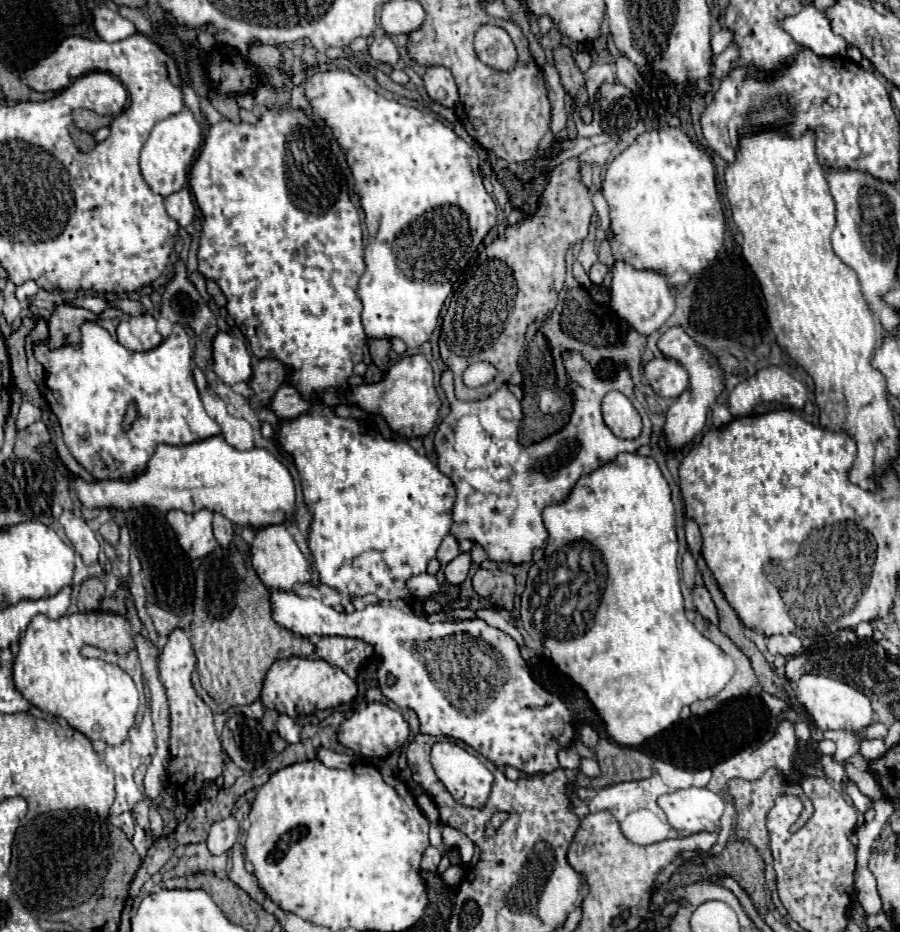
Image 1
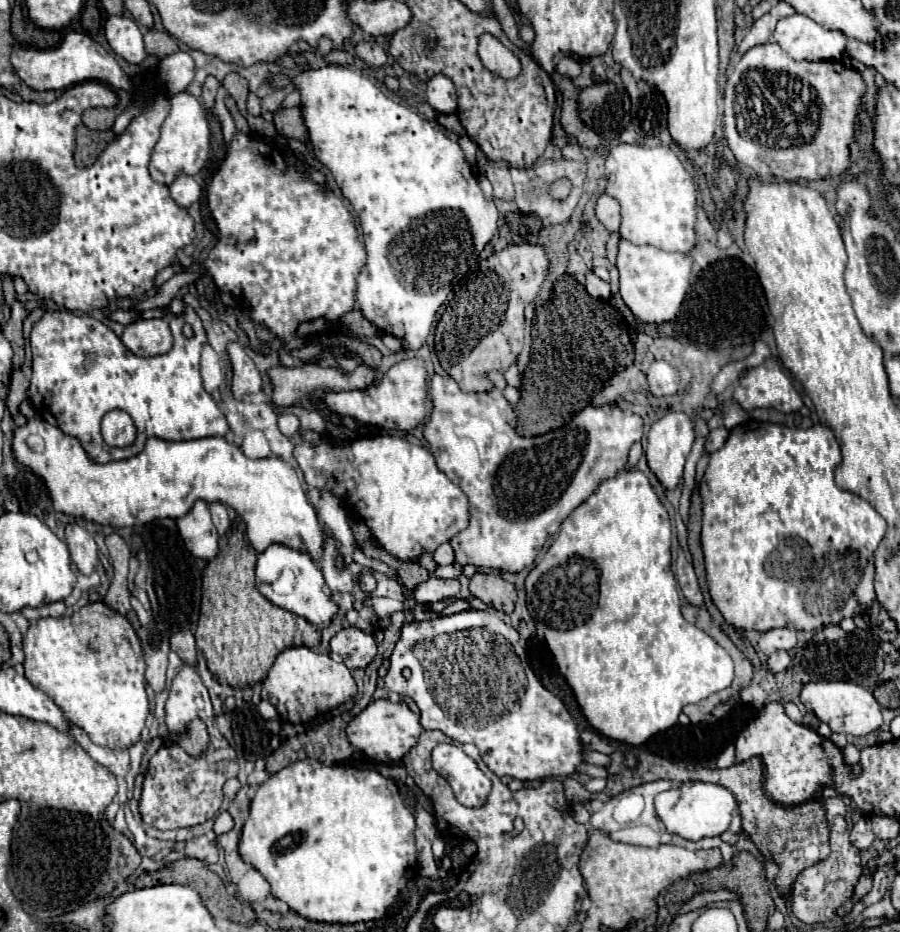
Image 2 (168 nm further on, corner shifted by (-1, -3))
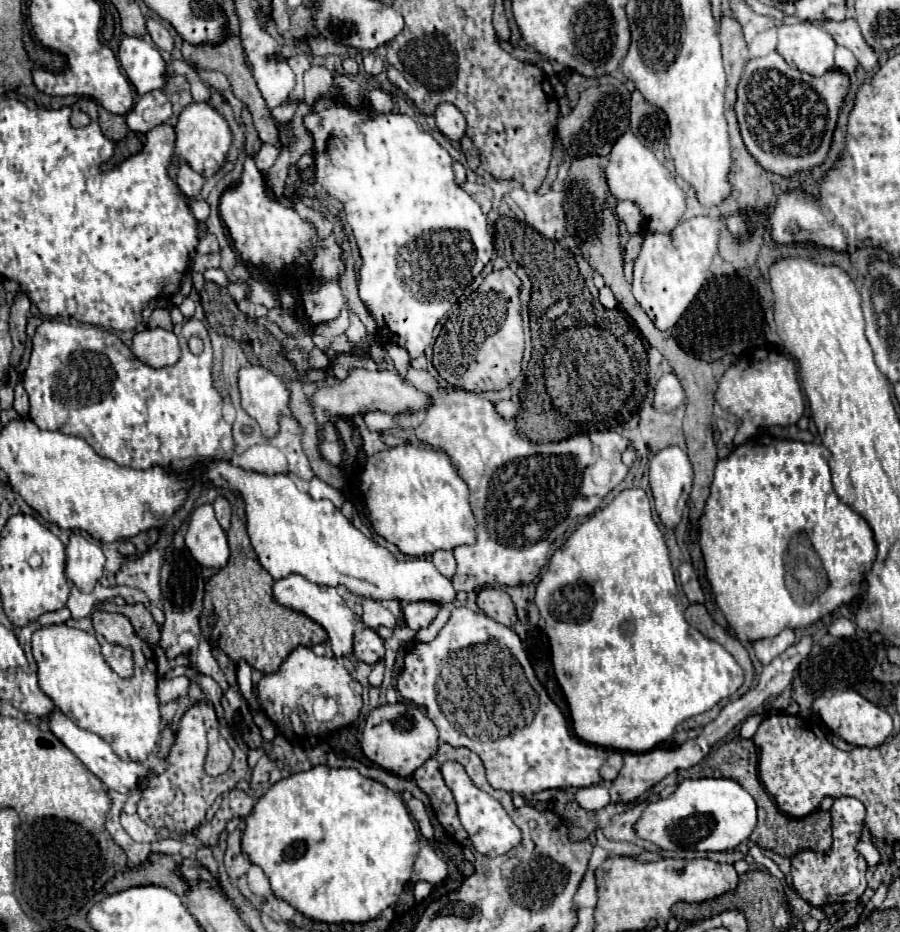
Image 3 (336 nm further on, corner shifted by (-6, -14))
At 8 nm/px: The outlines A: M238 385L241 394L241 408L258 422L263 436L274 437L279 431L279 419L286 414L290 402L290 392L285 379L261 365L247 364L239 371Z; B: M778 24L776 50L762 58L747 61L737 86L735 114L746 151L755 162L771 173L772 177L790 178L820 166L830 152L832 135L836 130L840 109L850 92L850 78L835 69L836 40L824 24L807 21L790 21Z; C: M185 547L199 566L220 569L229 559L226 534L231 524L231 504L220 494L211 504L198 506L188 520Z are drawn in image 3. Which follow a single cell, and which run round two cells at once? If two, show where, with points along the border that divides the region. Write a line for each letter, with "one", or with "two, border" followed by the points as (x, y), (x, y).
A: one
B: two, border (777, 53), (793, 67), (811, 75), (819, 76), (829, 69), (835, 69)
C: two, border (213, 505), (212, 508), (217, 522), (225, 531)

